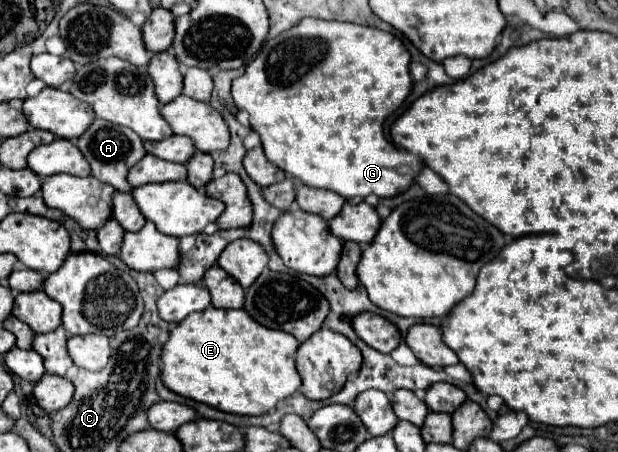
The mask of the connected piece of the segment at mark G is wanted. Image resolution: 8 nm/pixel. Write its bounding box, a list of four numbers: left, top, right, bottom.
[231,17,421,199]

